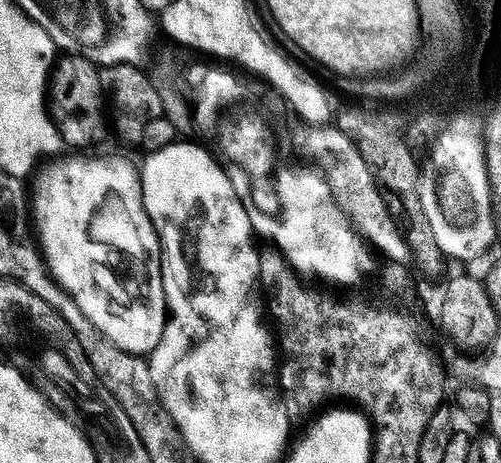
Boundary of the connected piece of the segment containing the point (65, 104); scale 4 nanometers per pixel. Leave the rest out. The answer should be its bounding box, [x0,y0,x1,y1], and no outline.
[45,54,105,150]

